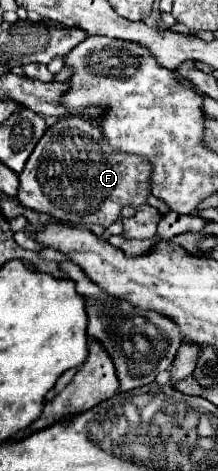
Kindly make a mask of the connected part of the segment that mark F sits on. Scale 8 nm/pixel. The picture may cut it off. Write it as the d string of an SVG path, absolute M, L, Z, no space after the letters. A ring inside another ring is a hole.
M63 117L51 125L35 145L19 179L17 199L21 205L47 213L59 221L99 223L109 227L121 219L121 209L131 205L135 215L123 219L127 239L151 239L157 231L161 213L147 203L151 163L137 155L113 151L101 137L99 129L81 117Z

